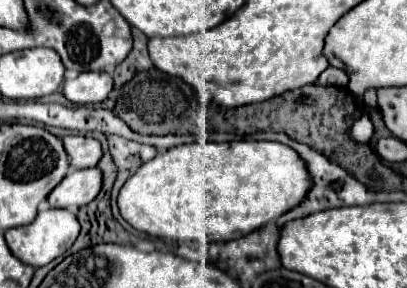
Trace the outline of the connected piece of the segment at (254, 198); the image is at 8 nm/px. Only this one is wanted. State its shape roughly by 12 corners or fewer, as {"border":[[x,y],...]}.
{"border":[[275,141],[189,143],[119,193],[137,231],[231,241],[313,187]]}

